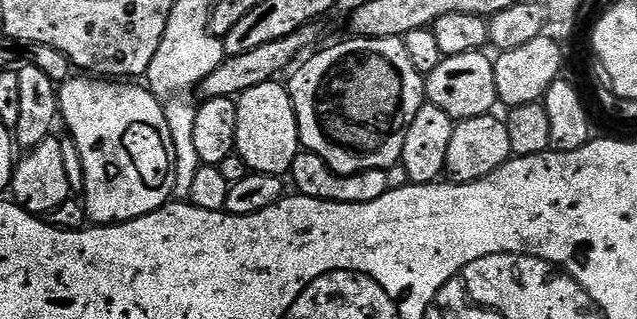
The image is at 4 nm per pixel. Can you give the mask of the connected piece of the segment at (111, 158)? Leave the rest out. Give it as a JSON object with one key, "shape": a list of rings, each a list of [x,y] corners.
{"shape":[[[74,75],[70,80],[61,82],[60,88],[57,90],[58,107],[60,110],[61,120],[66,120],[69,136],[74,138],[76,147],[80,151],[80,159],[83,161],[83,185],[84,204],[86,207],[86,216],[95,226],[99,225],[121,225],[123,221],[131,221],[137,217],[148,215],[152,211],[161,209],[174,196],[174,184],[176,183],[176,167],[174,166],[174,144],[172,143],[172,131],[168,127],[168,119],[166,118],[166,109],[157,101],[159,98],[155,96],[149,88],[141,89],[138,83],[123,83],[118,79],[99,79],[94,75]]]}

